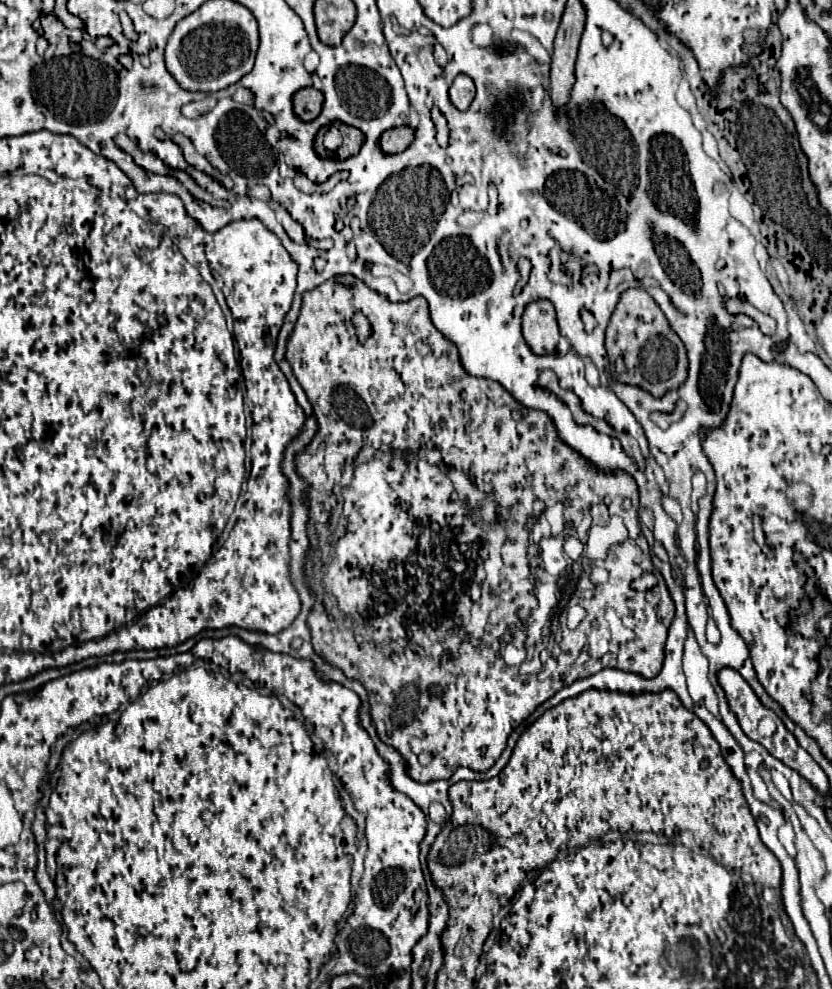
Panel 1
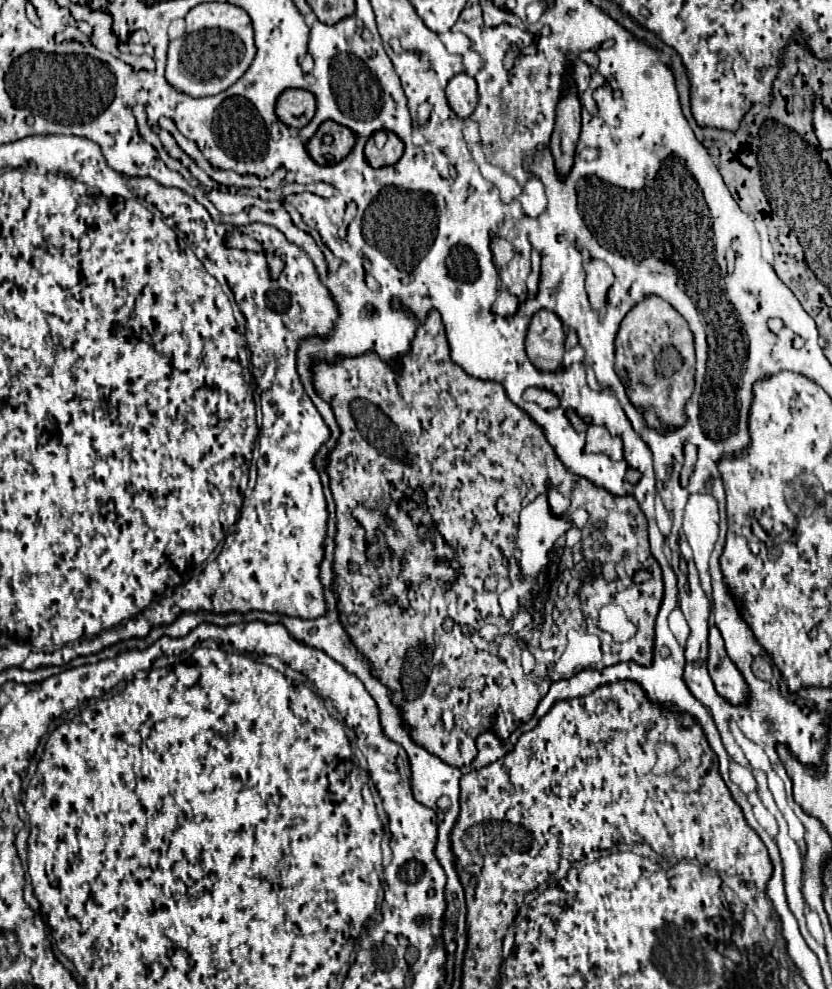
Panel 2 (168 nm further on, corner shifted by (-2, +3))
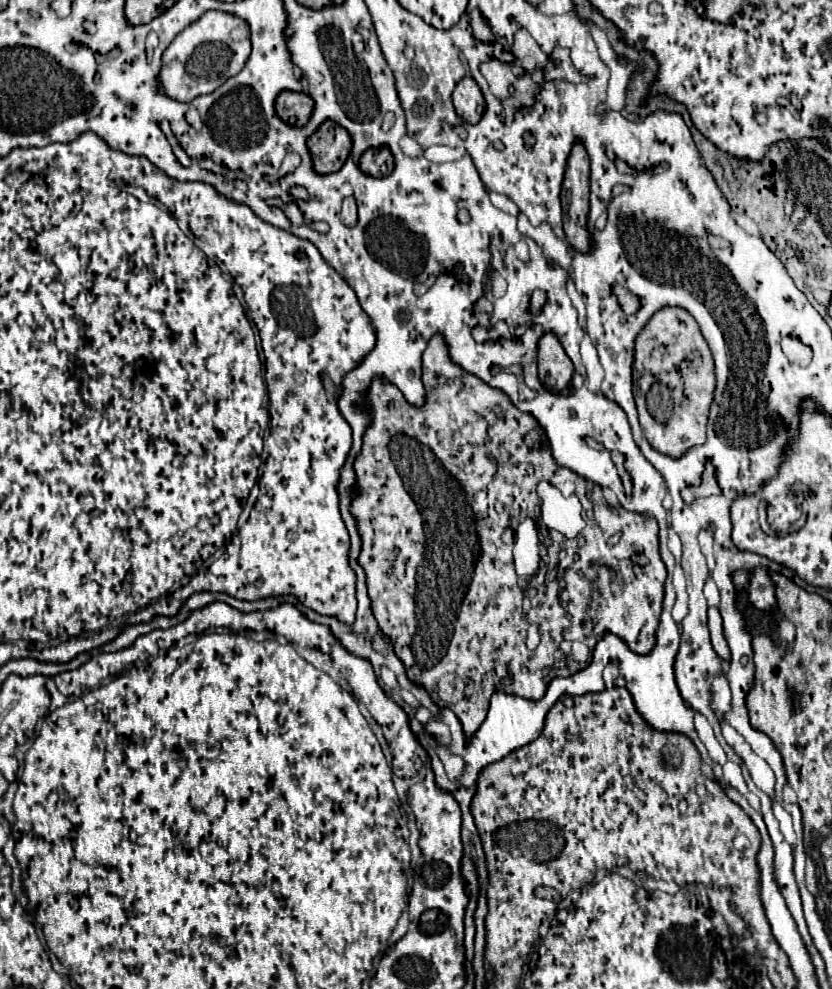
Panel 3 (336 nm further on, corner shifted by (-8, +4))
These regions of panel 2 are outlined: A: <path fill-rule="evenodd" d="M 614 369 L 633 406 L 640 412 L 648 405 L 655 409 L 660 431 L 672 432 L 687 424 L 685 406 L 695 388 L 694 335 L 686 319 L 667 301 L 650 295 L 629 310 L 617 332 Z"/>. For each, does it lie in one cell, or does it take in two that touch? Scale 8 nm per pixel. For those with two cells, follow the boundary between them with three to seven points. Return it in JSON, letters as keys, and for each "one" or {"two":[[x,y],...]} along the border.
{"A":"one"}

